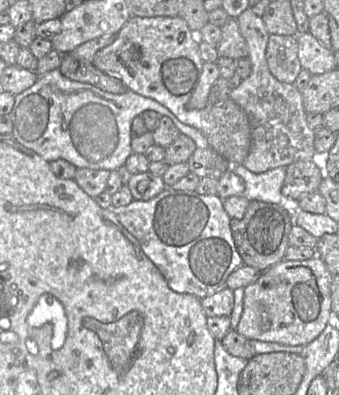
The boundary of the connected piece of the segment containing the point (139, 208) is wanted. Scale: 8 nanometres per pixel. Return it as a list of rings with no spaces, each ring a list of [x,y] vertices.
[[[167,187],[150,200],[134,199],[126,206],[112,209],[120,223],[138,240],[143,252],[175,292],[189,293],[199,299],[213,295],[226,287],[228,276],[243,264],[233,239],[231,218],[218,195],[204,195],[196,190],[177,190]]]

